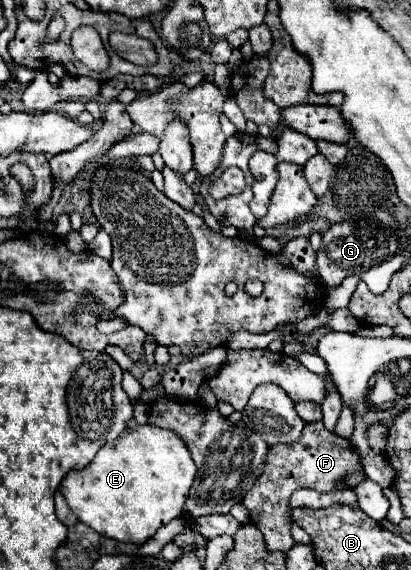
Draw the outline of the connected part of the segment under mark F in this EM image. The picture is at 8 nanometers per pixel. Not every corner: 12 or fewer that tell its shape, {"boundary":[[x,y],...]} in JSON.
{"boundary":[[306,424],[244,496],[268,552],[296,542],[290,496],[364,482],[354,446]]}

